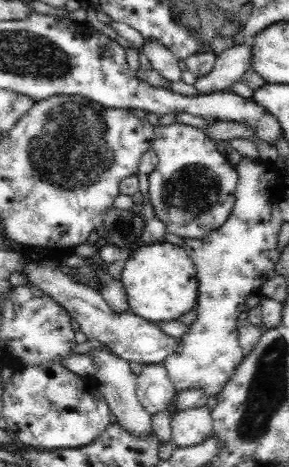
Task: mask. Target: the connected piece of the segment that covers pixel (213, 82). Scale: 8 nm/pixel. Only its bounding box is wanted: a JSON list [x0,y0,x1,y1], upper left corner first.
[192,38,253,95]

